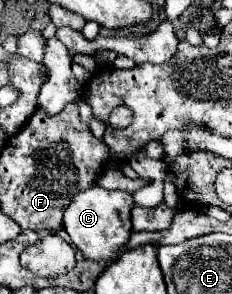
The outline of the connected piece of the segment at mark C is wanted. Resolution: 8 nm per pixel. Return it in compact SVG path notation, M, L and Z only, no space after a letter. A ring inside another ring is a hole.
M94 184L88 190L74 196L74 200L64 212L64 228L72 244L76 244L88 260L106 260L108 264L112 264L118 260L118 248L124 248L126 240L130 240L132 206L134 200L130 192L120 192L120 190L108 192L98 184Z

